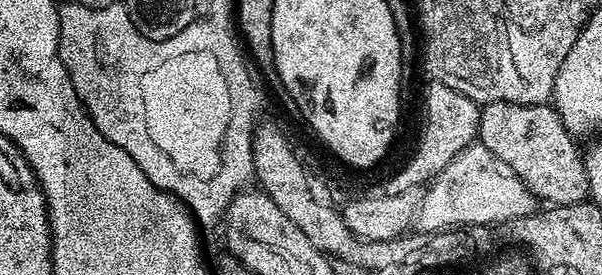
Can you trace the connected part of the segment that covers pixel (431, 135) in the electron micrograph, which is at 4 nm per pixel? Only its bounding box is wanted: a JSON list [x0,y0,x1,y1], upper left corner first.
[385,81,480,195]

